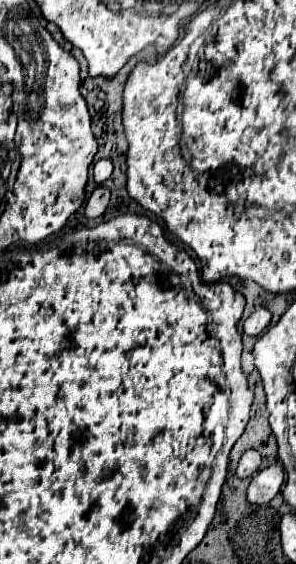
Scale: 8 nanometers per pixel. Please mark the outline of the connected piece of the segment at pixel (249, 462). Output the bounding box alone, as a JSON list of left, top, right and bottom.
[235,450,261,478]

